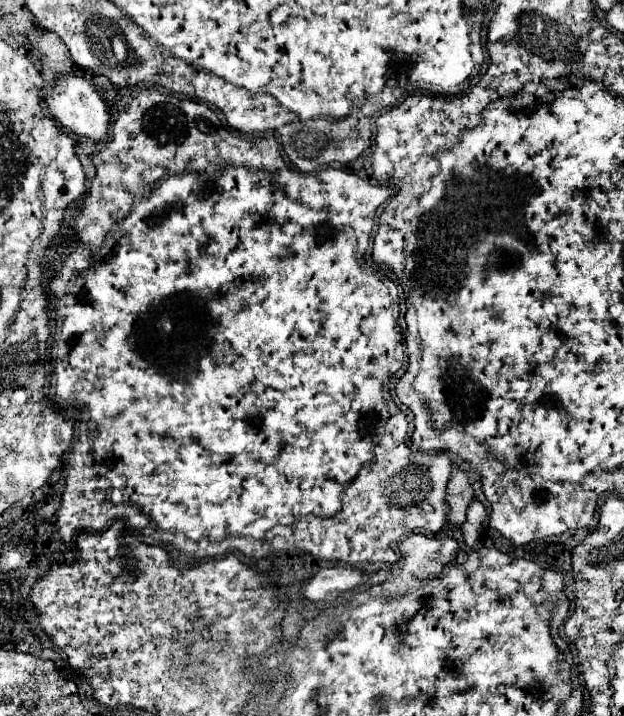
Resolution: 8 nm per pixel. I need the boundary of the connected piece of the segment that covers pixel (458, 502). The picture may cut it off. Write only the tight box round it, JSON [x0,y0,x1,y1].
[446,465,474,525]

